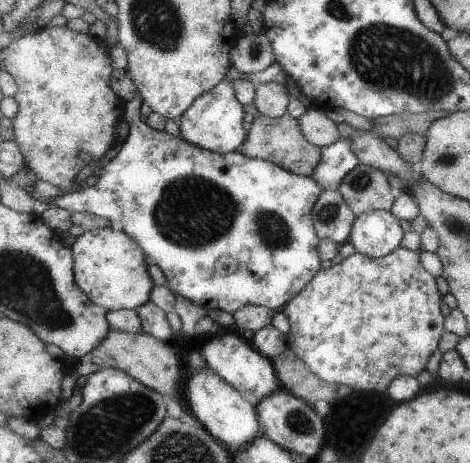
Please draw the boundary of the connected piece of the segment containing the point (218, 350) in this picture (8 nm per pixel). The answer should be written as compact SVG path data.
M238 332L210 338L203 343L200 352L209 368L244 393L254 405L283 388L272 359L261 354L253 343L245 342Z

